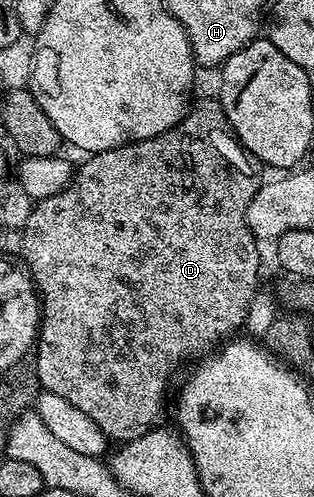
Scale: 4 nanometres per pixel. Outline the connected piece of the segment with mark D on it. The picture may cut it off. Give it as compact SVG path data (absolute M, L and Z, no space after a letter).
M212 97L198 103L176 127L171 127L158 137L150 137L138 143L126 143L122 147L101 151L95 158L85 158L88 160L81 167L79 164L75 168L75 176L82 177L88 188L98 191L75 191L70 187L62 189L62 193L54 193L54 197L39 200L24 223L24 259L28 262L26 267L32 282L36 284L42 304L40 329L34 344L34 375L40 378L40 387L43 390L53 391L59 397L66 398L71 405L86 413L112 441L137 439L165 422L164 394L168 391L168 374L179 363L192 358L195 360L233 338L245 326L250 303L262 287L261 244L253 239L246 221L246 209L258 186L256 171L252 168L253 160L245 154L239 139L229 130L228 119L224 116L224 107L219 98Z

